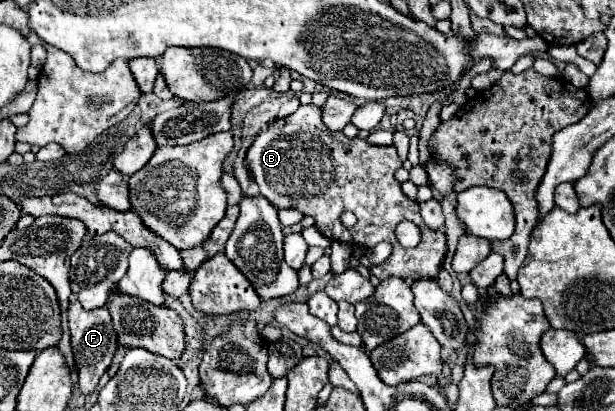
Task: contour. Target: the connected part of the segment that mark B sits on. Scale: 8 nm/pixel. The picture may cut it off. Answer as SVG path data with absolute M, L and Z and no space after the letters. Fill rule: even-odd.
M300 105L300 109L294 115L276 119L274 123L268 125L266 131L262 131L256 137L256 141L250 145L250 149L246 153L244 167L248 169L252 179L258 183L262 197L266 197L276 209L298 209L302 215L314 217L318 231L326 239L344 241L344 243L366 247L366 249L374 247L380 241L388 241L392 245L392 254L382 264L370 268L370 273L381 281L391 276L412 279L412 281L416 281L418 277L436 279L442 259L446 255L446 237L444 237L444 233L426 229L426 225L422 223L420 211L418 211L418 203L408 199L402 193L400 183L394 177L394 173L402 167L402 159L398 157L398 151L394 145L372 145L360 137L354 137L354 139L344 137L344 143L342 143L342 135L338 139L336 135L332 135L326 129L326 125L322 125L320 107ZM344 211L352 211L358 219L356 225L350 229L346 229L340 223L340 213L344 213ZM402 221L412 221L422 231L422 241L414 249L400 247L400 243L394 235L396 225Z

